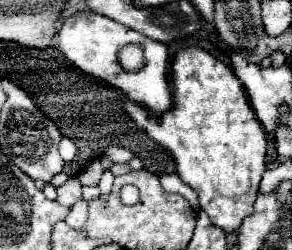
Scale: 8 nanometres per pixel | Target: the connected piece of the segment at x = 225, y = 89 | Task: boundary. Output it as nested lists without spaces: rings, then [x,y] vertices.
[[[184,47],[174,55],[172,67],[174,107],[160,116],[159,123],[132,101],[126,101],[126,111],[138,127],[172,153],[176,173],[198,193],[210,221],[224,233],[236,233],[242,219],[254,213],[254,199],[266,171],[266,131],[256,121],[242,83],[224,61],[200,47]]]

